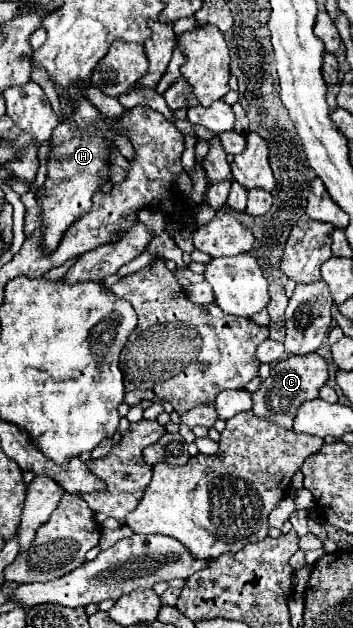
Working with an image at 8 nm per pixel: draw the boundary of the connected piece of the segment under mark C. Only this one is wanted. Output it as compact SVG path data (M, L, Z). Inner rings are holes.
M302 354L302 356L288 356L272 366L270 376L260 384L260 388L252 394L252 412L258 418L270 420L286 430L292 428L296 410L306 402L318 398L320 388L328 380L328 364L318 354Z

